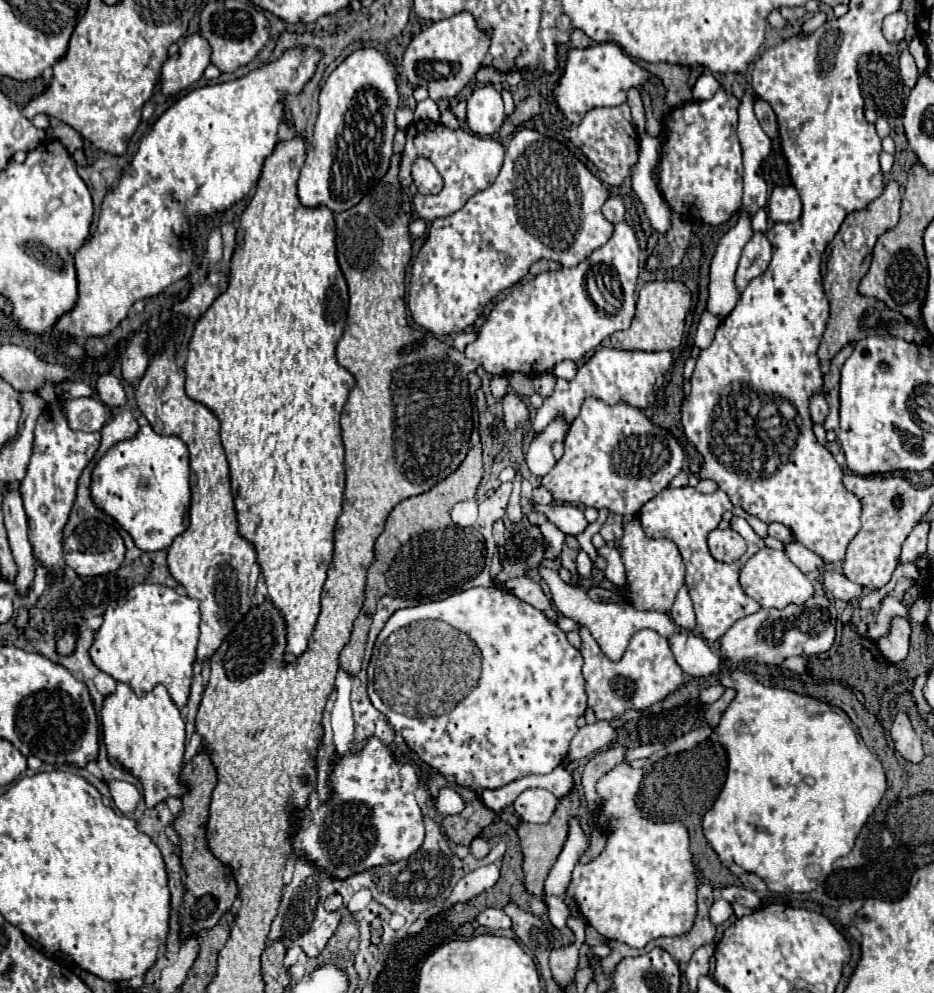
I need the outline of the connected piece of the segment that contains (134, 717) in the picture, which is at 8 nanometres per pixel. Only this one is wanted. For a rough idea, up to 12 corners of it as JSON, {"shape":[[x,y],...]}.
{"shape":[[163,685],[103,701],[109,761],[147,807],[181,797],[185,723]]}

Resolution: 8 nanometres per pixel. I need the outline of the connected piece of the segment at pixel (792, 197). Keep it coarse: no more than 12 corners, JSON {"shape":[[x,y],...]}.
{"shape":[[775,187],[767,215],[775,223],[797,221],[801,199],[795,187]]}

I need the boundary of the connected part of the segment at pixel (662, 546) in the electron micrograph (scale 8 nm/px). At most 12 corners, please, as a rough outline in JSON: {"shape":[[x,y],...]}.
{"shape":[[625,515],[619,549],[633,607],[669,611],[685,581],[679,547]]}

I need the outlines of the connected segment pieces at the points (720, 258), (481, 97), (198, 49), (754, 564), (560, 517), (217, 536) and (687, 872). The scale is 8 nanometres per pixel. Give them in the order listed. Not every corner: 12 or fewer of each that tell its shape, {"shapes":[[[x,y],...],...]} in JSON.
{"shapes":[[[751,215],[719,241],[711,261],[713,315],[729,315],[739,299],[733,275],[743,245],[753,237]],[[491,85],[467,101],[467,125],[479,137],[497,133],[503,99]],[[187,37],[161,67],[171,97],[199,81],[211,63],[209,43]],[[783,551],[743,565],[743,591],[765,609],[805,603],[809,579]],[[575,505],[535,507],[545,513],[565,535],[587,529],[581,507]],[[165,325],[135,401],[191,453],[189,527],[167,553],[201,603],[197,661],[251,611],[219,421],[185,395]],[[647,769],[597,781],[607,845],[567,895],[609,941],[683,937],[697,873],[681,821],[643,815]]]}

